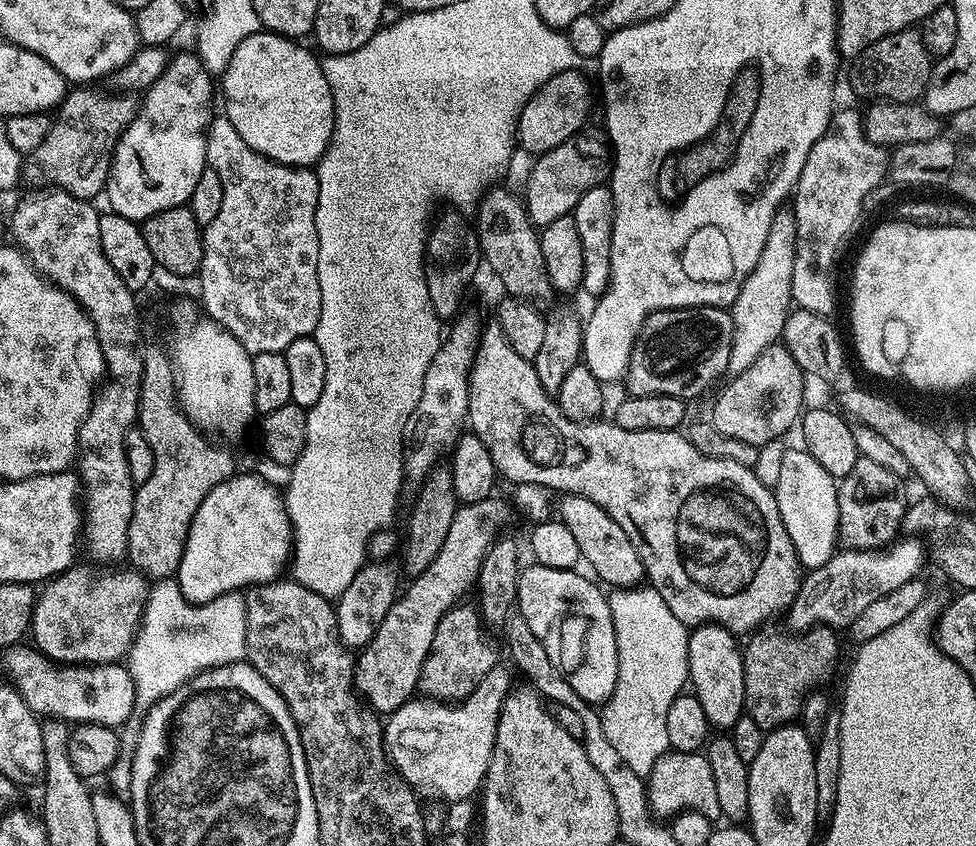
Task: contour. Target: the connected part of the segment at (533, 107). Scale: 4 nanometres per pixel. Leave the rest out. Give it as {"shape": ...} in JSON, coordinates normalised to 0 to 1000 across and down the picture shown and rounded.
{"shape":[[[585,80],[576,87],[568,87],[568,92],[564,92],[564,97],[559,97],[559,102],[552,104],[543,116],[543,121],[539,121],[539,125],[535,130],[533,142],[529,145],[529,164],[532,174],[537,174],[544,182],[556,182],[568,177],[568,173],[576,173],[576,168],[580,168],[580,163],[591,160],[595,155],[594,151],[602,142],[602,136],[607,132],[607,109],[609,113],[609,99],[598,91],[597,84]]]}

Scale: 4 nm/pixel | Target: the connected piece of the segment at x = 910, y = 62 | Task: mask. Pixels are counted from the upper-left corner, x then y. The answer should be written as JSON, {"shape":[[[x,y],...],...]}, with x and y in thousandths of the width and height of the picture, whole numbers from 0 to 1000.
{"shape":[[[938,32],[914,38],[908,45],[886,57],[873,76],[873,104],[881,113],[894,113],[898,121],[932,123],[942,119],[955,91],[957,69],[949,59],[942,37]]]}

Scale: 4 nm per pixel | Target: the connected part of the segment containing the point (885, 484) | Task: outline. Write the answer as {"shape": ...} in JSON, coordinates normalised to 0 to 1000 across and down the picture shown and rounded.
{"shape":[[[881,539],[875,546],[875,556],[863,564],[857,579],[859,638],[866,649],[906,650],[923,632],[926,602],[932,595],[931,587],[926,587],[926,571],[923,564],[908,556],[908,551],[891,546],[891,541]]]}

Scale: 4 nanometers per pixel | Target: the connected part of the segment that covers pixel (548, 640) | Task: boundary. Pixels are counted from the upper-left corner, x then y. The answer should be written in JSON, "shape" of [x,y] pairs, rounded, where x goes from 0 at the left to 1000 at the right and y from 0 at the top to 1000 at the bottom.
{"shape":[[[548,664],[542,668],[542,671],[540,668],[534,675],[531,688],[529,713],[532,727],[536,728],[539,740],[547,745],[559,773],[564,773],[564,783],[568,783],[568,787],[578,798],[580,806],[588,811],[588,820],[592,820],[592,825],[608,835],[618,833],[629,820],[629,811],[633,806],[633,768],[622,703],[618,699],[615,701],[614,689],[608,688],[601,680],[593,681],[593,675],[565,671]]]}

